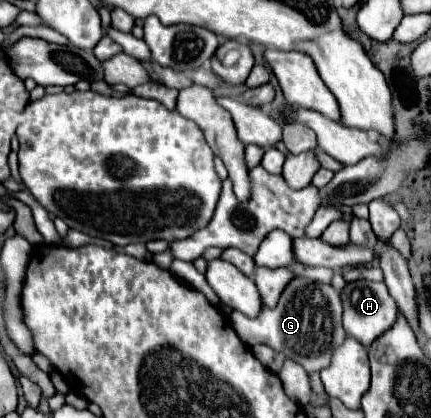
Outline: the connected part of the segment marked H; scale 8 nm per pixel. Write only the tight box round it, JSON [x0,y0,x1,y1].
[341,280,397,348]

